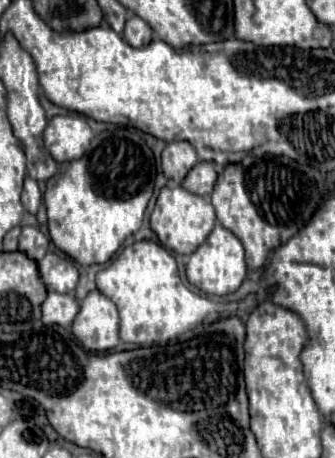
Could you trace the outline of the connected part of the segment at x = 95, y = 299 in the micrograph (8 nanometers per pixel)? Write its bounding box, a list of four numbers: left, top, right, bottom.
[71,289,119,351]

